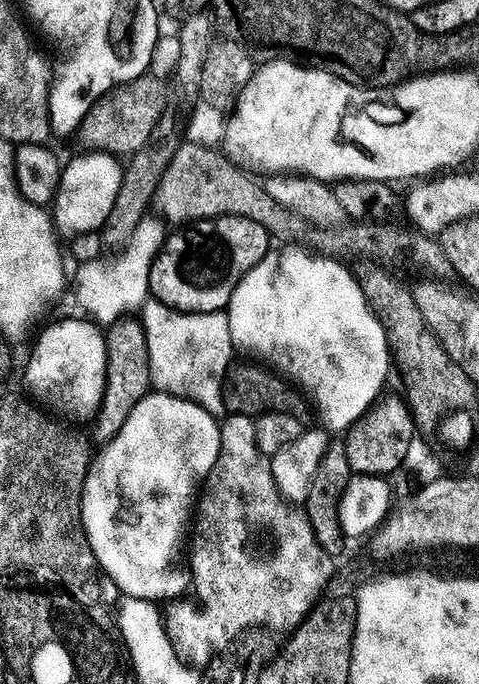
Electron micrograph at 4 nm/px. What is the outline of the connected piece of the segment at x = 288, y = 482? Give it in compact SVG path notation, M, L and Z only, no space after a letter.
M322 428L309 429L296 443L289 444L287 449L282 450L270 460L270 468L277 486L286 501L292 505L303 507L308 512L314 508L335 509L339 505L341 497L344 496L349 485L352 483L352 471L348 464L346 443L343 439L335 442L330 447L331 435Z

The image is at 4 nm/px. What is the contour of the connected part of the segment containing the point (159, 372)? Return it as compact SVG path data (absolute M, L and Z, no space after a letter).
M151 298L141 309L142 323L146 330L149 342L151 379L156 381L163 377L159 388L169 395L185 395L185 390L198 392L206 390L207 398L214 402L221 398L222 382L225 380L228 370L234 358L234 338L232 326L236 320L228 312L188 314L172 309L164 303L163 299Z

